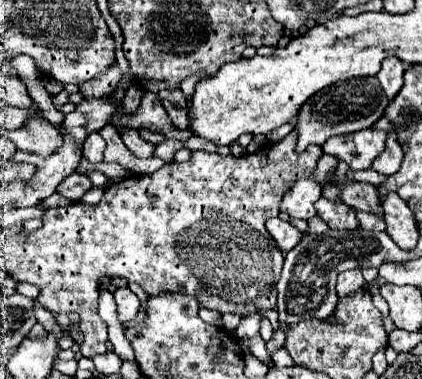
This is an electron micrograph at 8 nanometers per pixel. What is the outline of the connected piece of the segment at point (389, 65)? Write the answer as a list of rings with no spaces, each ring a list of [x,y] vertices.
[[[397,57],[383,59],[381,71],[377,73],[377,79],[389,99],[393,99],[397,95],[399,87],[403,85],[403,73],[405,73],[405,63],[401,63]]]

